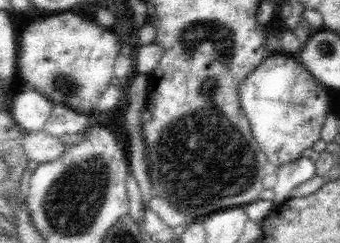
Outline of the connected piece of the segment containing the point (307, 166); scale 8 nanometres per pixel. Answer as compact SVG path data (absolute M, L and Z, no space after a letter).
M299 157L297 160L291 161L289 163L282 164L279 167L279 170L276 172L278 179L276 184L272 188L275 196L273 197L273 202L275 203L282 203L289 199L289 193L293 188L297 188L302 182L306 180L311 180L316 175L316 166L314 165L311 159L306 157Z

